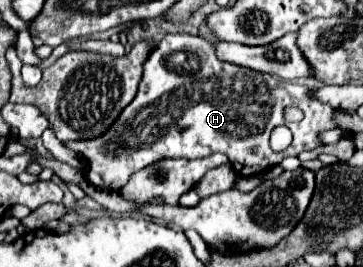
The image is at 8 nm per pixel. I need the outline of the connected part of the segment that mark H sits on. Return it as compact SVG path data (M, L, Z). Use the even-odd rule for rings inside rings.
M168 33L144 63L138 95L122 111L114 127L98 139L66 143L66 147L86 159L88 179L92 179L94 171L104 181L104 187L112 191L120 191L134 171L158 159L198 159L216 151L228 155L238 175L250 177L278 165L284 157L298 157L302 151L320 147L318 135L336 129L336 109L312 97L310 91L308 87L218 59L214 43L204 37ZM288 105L300 107L304 121L290 123L294 133L292 145L282 153L274 153L268 139L274 127L286 123L282 113Z

